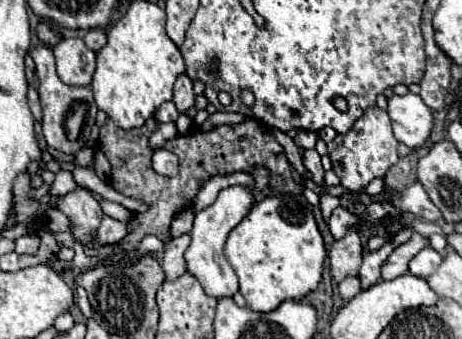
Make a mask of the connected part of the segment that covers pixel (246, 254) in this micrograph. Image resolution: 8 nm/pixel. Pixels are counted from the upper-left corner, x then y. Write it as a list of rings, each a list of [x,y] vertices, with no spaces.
[[[267,196],[257,202],[243,222],[229,234],[225,252],[227,262],[239,276],[239,290],[245,296],[249,308],[255,312],[271,312],[285,300],[303,300],[309,292],[317,290],[327,256],[313,212],[293,196]]]

